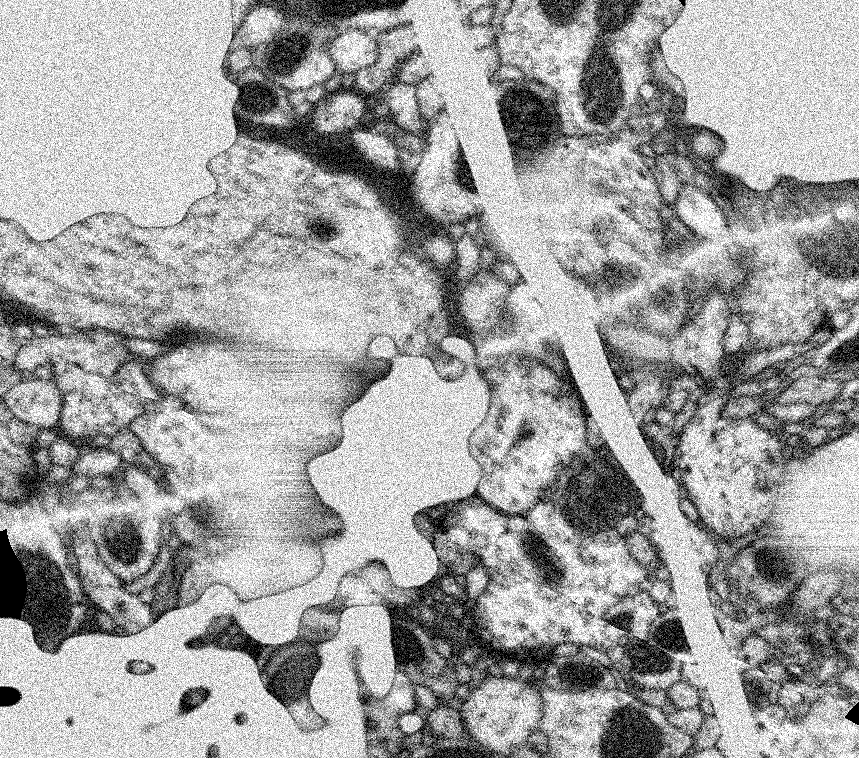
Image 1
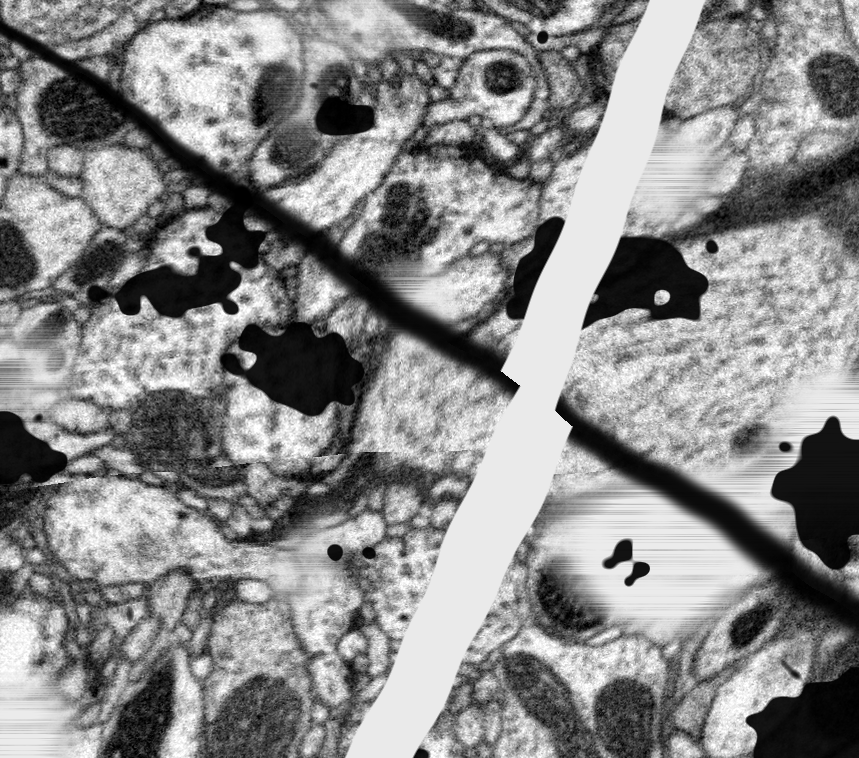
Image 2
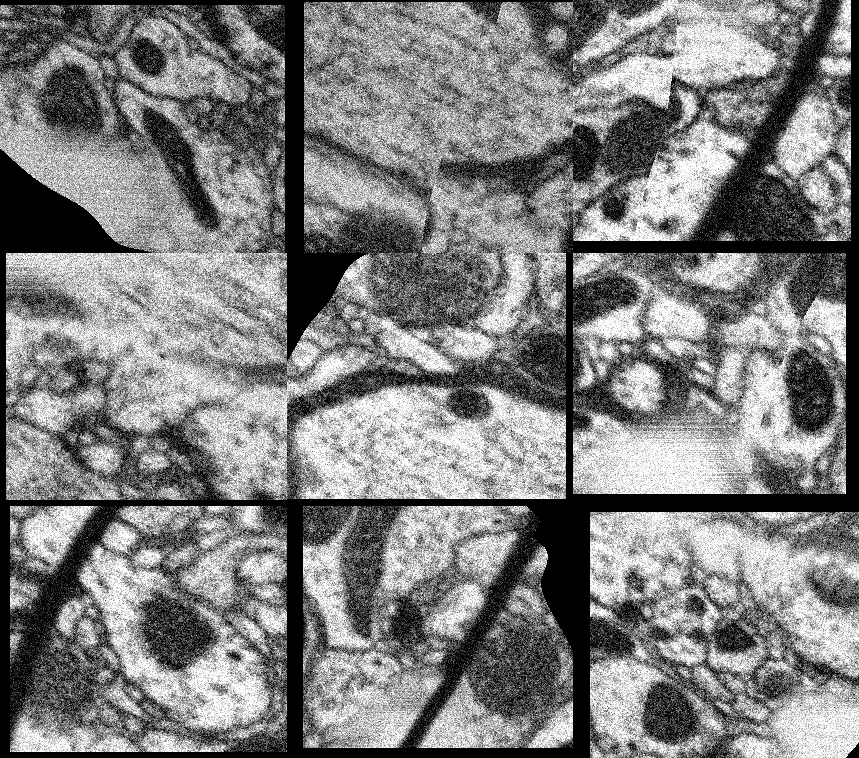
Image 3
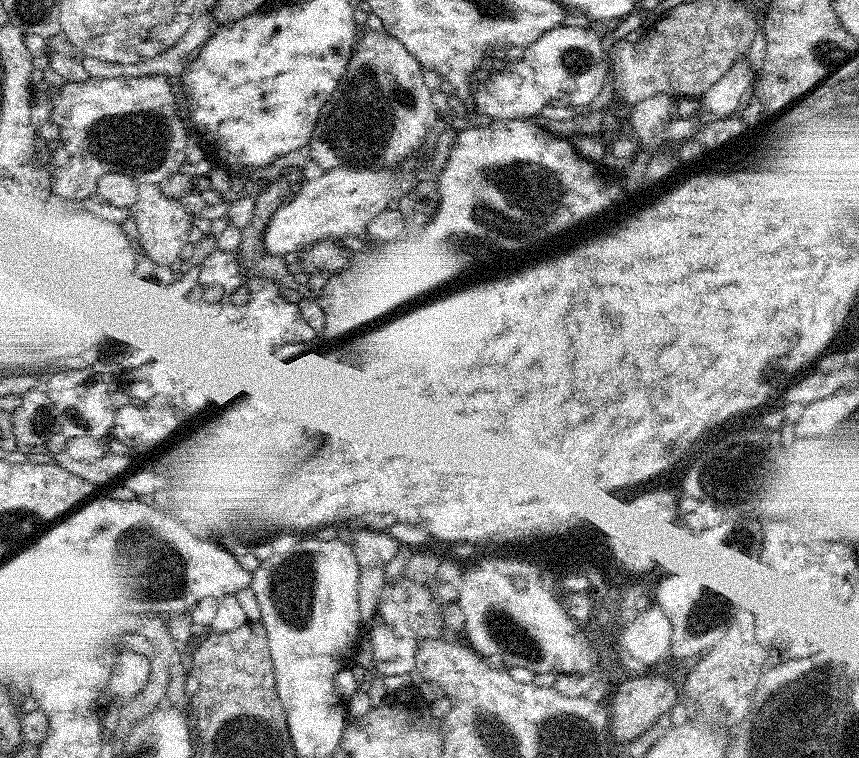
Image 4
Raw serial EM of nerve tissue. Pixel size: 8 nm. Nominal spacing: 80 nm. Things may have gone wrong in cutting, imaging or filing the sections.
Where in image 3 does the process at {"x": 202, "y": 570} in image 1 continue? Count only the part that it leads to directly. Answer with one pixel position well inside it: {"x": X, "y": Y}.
{"x": 706, "y": 54}

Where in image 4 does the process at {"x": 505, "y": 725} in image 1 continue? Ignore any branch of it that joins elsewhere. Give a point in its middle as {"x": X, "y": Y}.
{"x": 164, "y": 226}

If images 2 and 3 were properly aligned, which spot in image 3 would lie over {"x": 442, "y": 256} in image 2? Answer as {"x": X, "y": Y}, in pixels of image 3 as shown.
{"x": 316, "y": 214}

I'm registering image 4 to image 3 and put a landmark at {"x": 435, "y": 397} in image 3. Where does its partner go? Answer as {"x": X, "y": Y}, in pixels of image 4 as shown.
{"x": 802, "y": 355}

